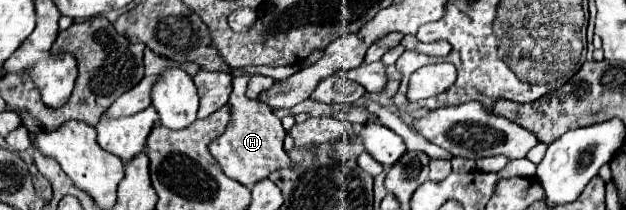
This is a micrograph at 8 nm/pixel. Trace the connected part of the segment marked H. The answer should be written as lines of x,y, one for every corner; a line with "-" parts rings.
247,77
233,79
233,93
229,97
233,121
229,123
227,131
219,139
213,139
209,143
209,151
219,161
225,175
229,175
231,179
237,179
239,183
245,183
247,187
253,187
253,183
267,177
271,171
291,167
291,159
283,149
283,141
287,133
281,121
275,117
269,105
257,99
249,99
245,95
247,81
249,81

